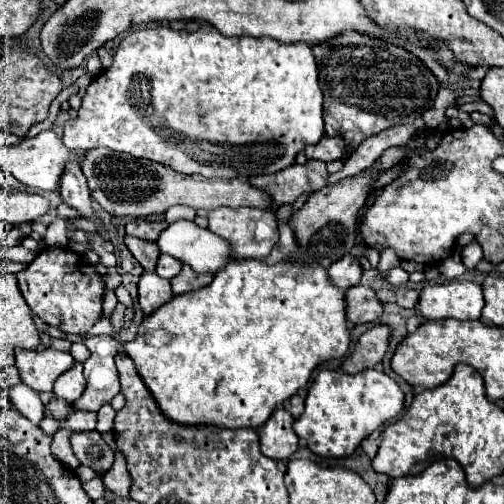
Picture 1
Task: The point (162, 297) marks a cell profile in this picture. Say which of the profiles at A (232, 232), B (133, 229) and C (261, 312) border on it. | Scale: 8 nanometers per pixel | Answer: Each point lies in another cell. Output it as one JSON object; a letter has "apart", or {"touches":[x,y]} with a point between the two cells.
{"A":"apart","B":"apart","C":{"touches":[159,306]}}

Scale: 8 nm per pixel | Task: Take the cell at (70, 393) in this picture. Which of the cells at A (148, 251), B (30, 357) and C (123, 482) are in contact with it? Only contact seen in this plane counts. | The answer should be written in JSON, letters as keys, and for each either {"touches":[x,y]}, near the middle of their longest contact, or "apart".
{"A":"apart","B":{"touches":[61,374]},"C":"apart"}

